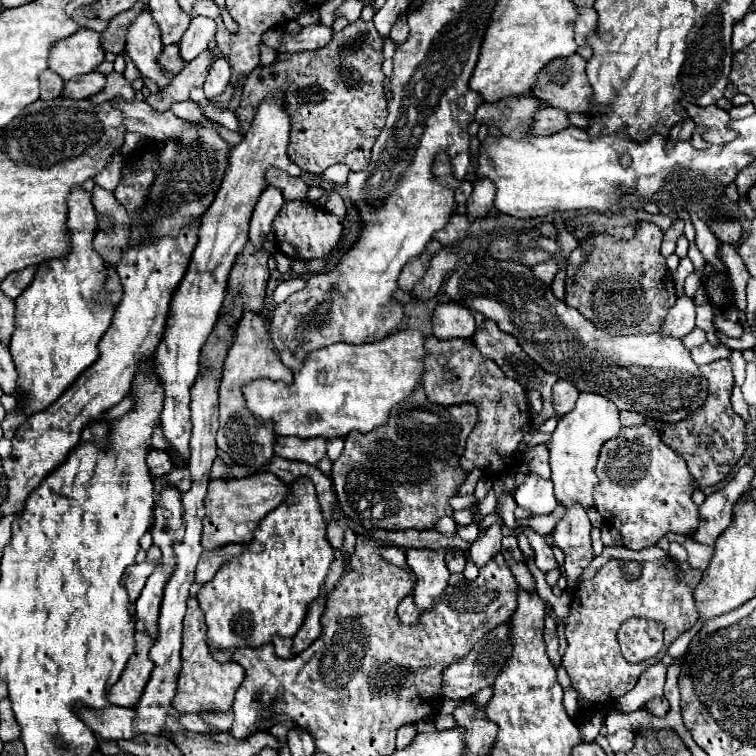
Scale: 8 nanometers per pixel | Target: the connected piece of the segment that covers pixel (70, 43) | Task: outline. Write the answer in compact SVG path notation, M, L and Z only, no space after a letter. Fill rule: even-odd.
M79 28L75 36L67 36L67 40L55 42L51 46L49 68L63 80L93 72L93 68L105 60L105 52L99 48L99 38L99 32Z

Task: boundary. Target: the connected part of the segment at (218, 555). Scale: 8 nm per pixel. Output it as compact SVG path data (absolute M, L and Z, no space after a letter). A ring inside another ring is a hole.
M229 544L229 546L217 548L217 550L205 550L201 554L201 558L199 558L199 564L197 564L197 578L195 578L195 582L197 584L205 584L207 580L211 580L211 576L215 576L215 572L231 556L241 554L241 550L243 550L243 544Z

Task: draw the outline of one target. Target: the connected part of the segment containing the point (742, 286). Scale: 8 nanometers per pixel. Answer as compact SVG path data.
M721 244L721 258L723 258L723 264L727 266L727 272L729 272L729 278L733 284L734 291L734 304L741 311L746 310L746 288L751 274L747 272L741 256L737 254L737 250L729 244Z

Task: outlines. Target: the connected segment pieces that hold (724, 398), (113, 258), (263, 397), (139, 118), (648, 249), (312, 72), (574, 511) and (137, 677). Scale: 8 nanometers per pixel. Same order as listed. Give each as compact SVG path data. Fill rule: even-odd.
M715 360L711 364L701 366L703 376L709 380L707 400L699 410L675 424L657 424L657 420L647 420L645 424L655 428L659 436L665 440L667 446L675 448L691 470L693 476L693 490L705 490L721 484L725 478L731 476L733 466L739 464L743 458L749 442L747 442L747 428L745 422L733 412L731 408L731 390L733 390L733 372L729 360Z
M95 186L91 198L97 214L97 230L107 234L95 238L95 250L107 264L115 266L119 262L119 256L123 254L123 248L129 242L127 210L115 200L115 194L107 192L105 188Z
M399 330L371 344L359 344L359 346L333 344L333 346L319 348L311 352L311 356L307 356L301 368L293 374L291 384L273 382L273 380L255 380L251 384L245 384L243 396L247 400L247 408L261 424L271 420L275 424L273 426L275 434L279 436L337 438L337 436L347 436L351 430L371 432L373 428L387 422L391 406L399 404L403 398L407 398L415 390L419 382L419 374L423 370L423 358L427 356L423 342L425 342L425 336L419 330ZM319 374L325 376L323 382L319 382Z
M121 96L113 98L113 104L123 112L123 126L127 132L139 132L143 136L155 136L155 140L175 140L187 128L187 124L169 112L155 112L149 104L139 100L123 100Z
M639 222L637 234L631 240L613 240L609 236L585 238L567 260L565 304L579 310L609 336L655 334L677 300L665 258L659 254L661 238L663 230L651 222ZM585 250L589 250L589 260L581 262L581 252Z
M357 20L337 32L333 40L319 50L307 50L307 52L281 52L277 56L277 62L273 66L259 66L255 68L245 84L243 84L243 94L241 94L241 104L235 110L237 120L241 124L241 134L247 132L247 126L253 122L257 104L263 102L263 98L277 96L277 90L281 92L283 106L289 114L291 120L291 136L289 136L289 160L295 162L303 172L313 172L313 174L323 174L329 166L343 162L347 164L353 172L361 172L367 168L369 158L371 158L371 148L379 136L379 132L385 126L387 118L387 100L385 100L385 74L381 72L383 64L383 40L379 32L375 30L373 22L363 22Z
M579 504L571 506L553 530L555 544L565 552L563 568L571 588L593 560L589 532L591 532L591 522L587 518L587 512Z
M133 616L133 620L135 620L135 652L129 658L123 676L109 690L109 704L127 708L133 708L137 704L153 670L153 662L149 660L153 640L149 638L143 620L139 620L137 616Z

